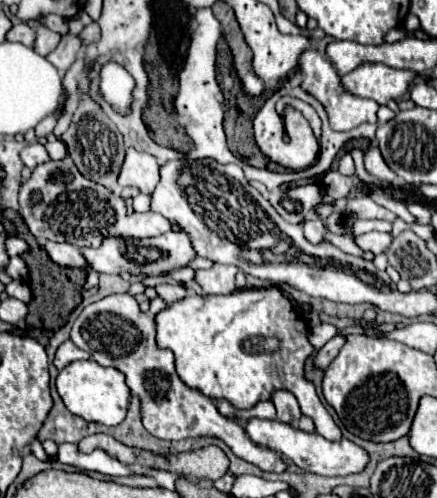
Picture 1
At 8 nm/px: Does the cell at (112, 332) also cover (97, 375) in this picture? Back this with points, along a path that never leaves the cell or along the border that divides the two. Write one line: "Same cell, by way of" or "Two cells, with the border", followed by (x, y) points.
Two cells, with the border (91, 359), (100, 364), (100, 366), (119, 370), (125, 376), (131, 396)

